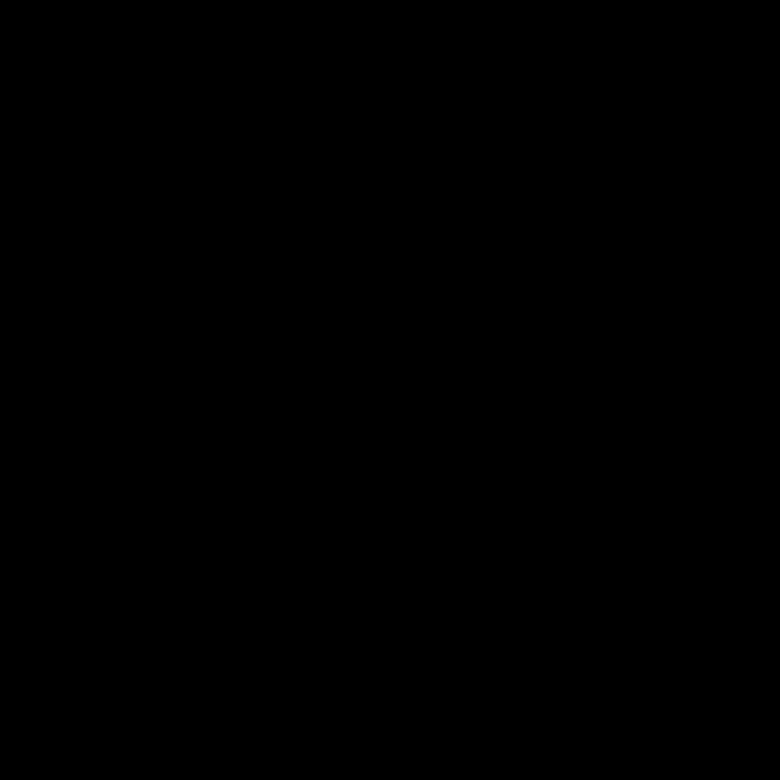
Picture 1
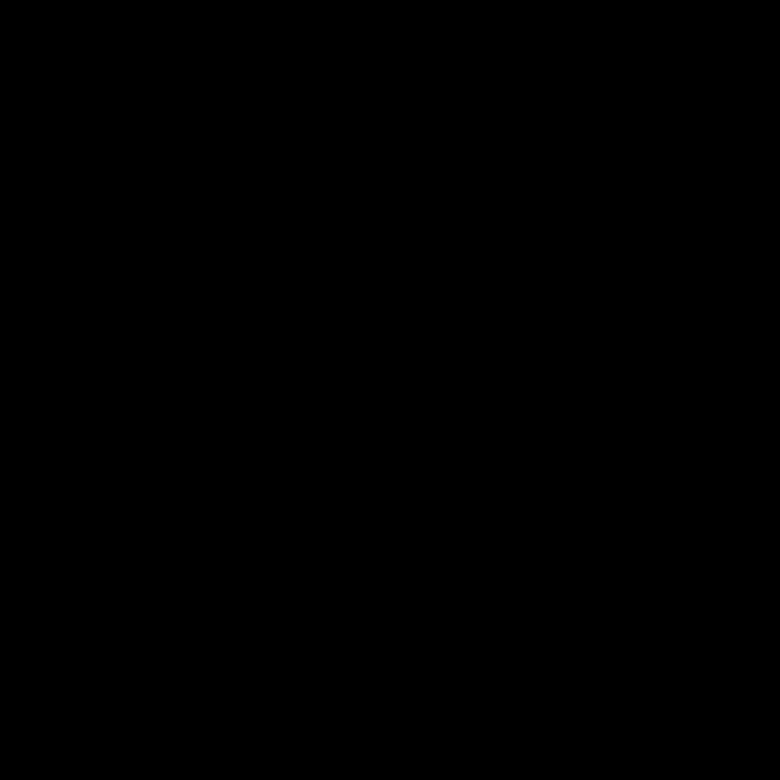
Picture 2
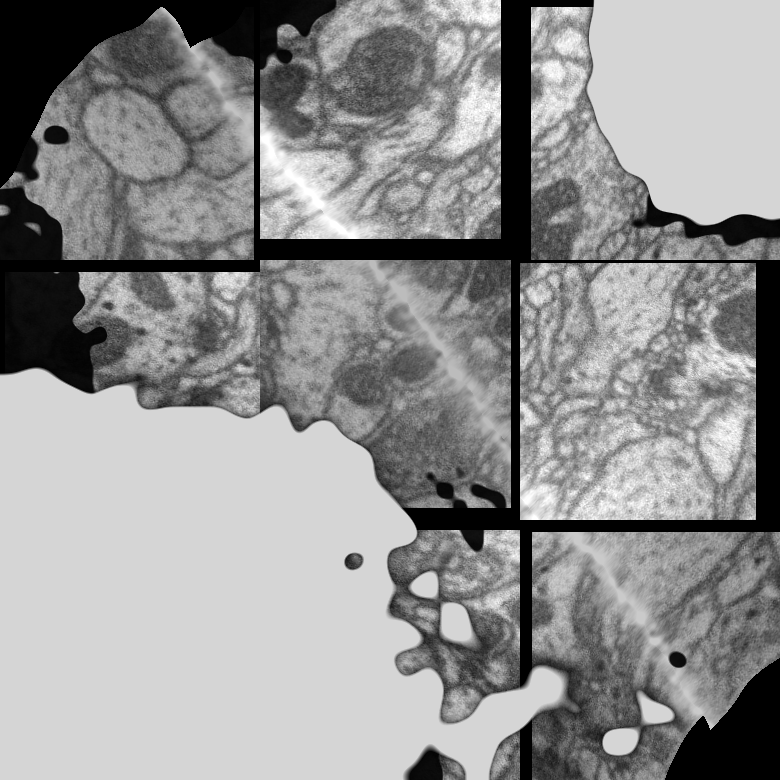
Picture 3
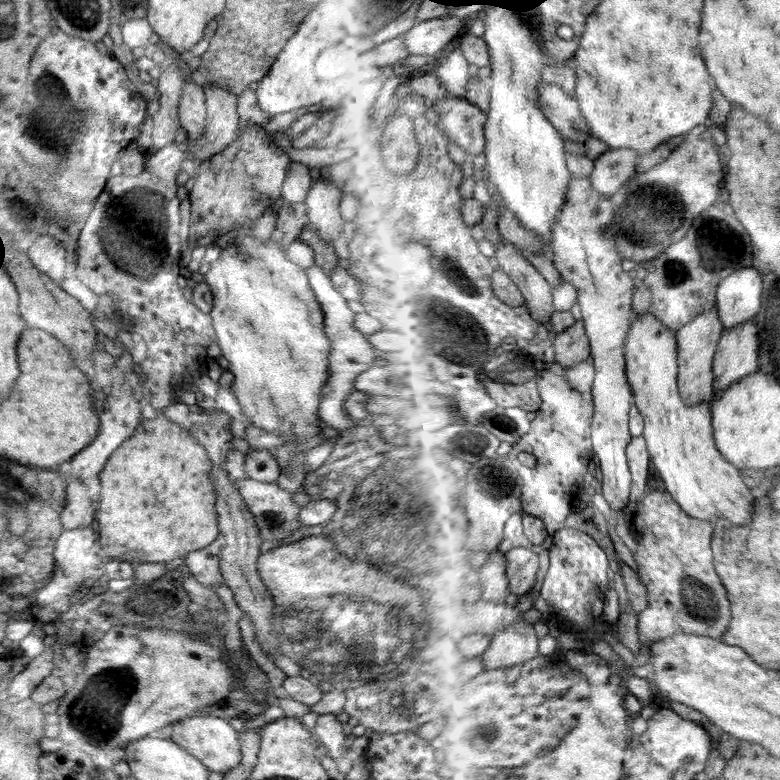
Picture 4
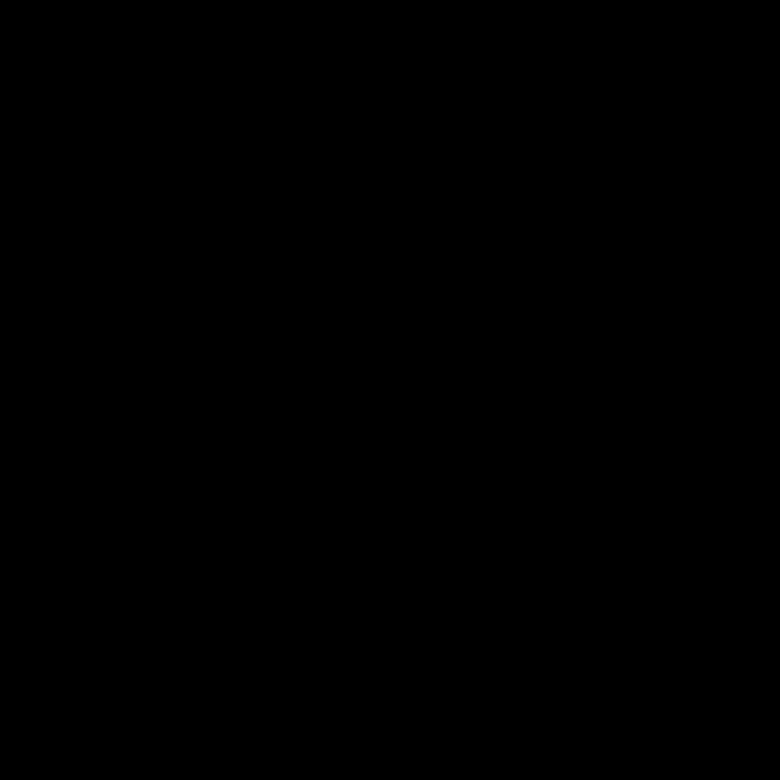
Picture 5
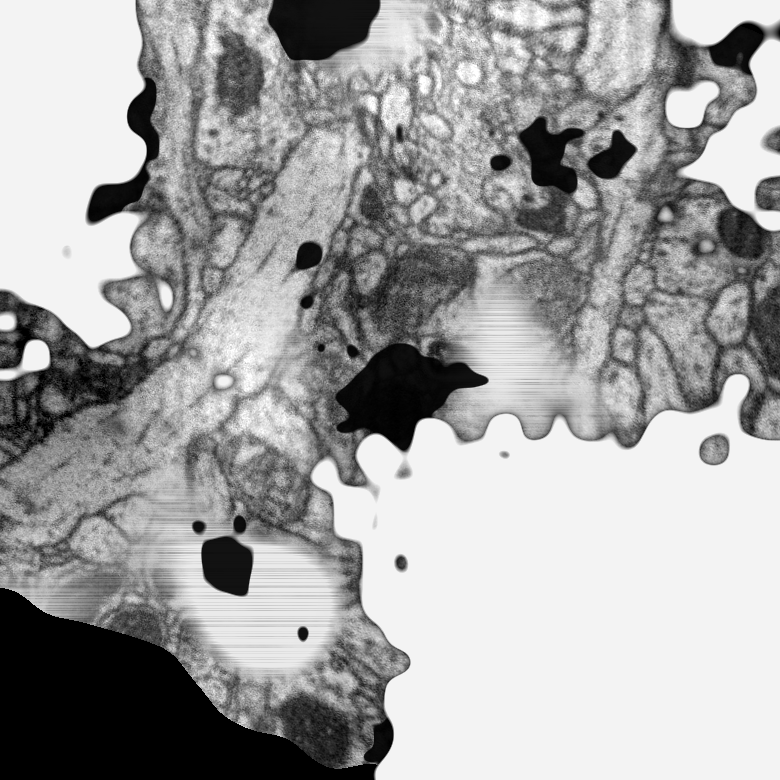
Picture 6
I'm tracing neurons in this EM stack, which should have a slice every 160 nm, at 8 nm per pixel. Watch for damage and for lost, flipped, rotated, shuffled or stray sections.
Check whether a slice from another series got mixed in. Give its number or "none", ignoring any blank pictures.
none

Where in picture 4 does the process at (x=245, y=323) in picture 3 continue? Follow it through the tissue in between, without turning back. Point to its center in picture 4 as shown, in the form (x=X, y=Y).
(x=638, y=592)

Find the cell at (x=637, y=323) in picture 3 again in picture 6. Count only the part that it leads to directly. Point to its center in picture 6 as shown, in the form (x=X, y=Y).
(x=143, y=446)

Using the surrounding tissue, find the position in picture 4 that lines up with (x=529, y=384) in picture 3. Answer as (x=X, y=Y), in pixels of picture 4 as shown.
(x=346, y=408)

